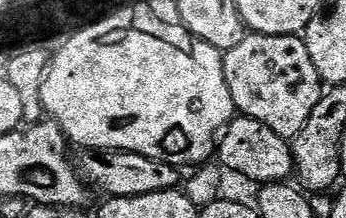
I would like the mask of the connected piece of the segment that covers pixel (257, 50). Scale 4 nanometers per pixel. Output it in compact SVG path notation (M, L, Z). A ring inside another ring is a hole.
M246 33L235 49L227 49L222 54L221 60L234 108L244 118L267 125L271 133L279 133L286 141L300 133L315 105L319 105L323 84L301 35Z

